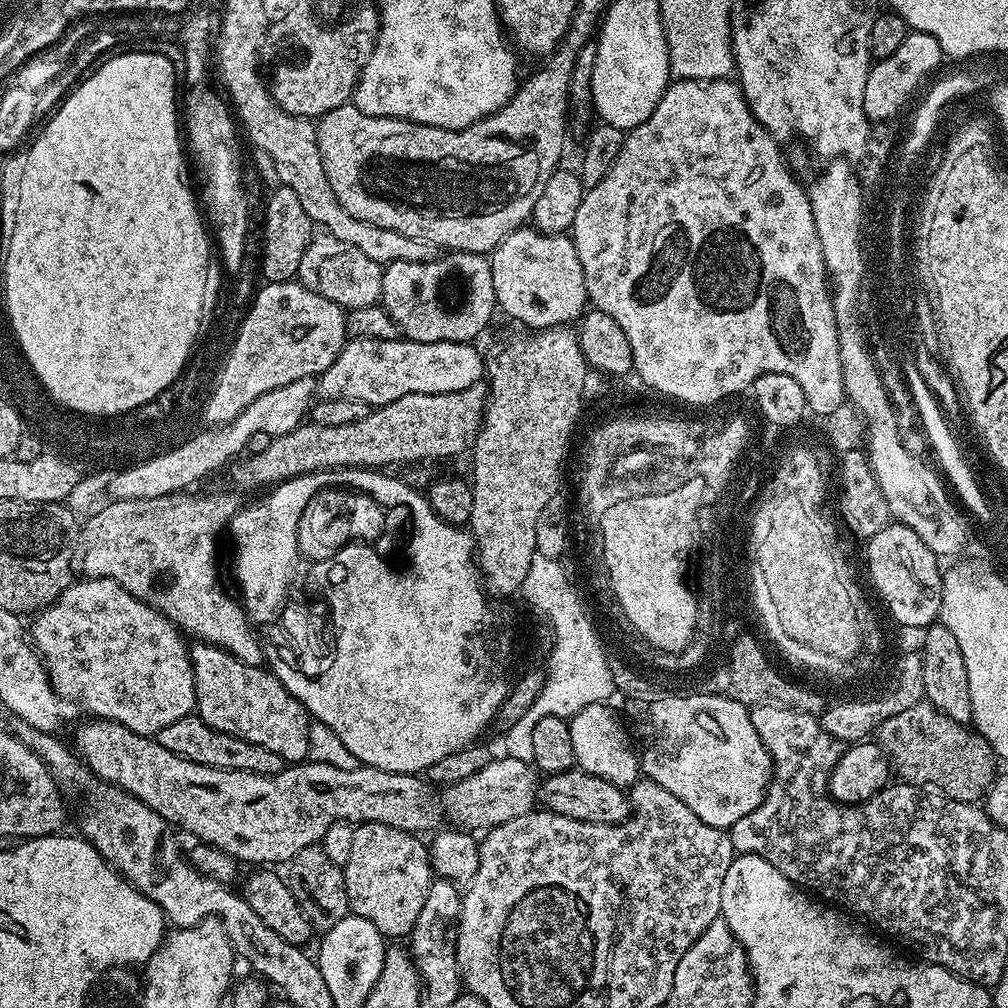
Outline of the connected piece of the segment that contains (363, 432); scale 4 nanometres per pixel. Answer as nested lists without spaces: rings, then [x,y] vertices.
[[[481,382],[446,394],[406,394],[389,404],[371,409],[366,418],[350,425],[328,426],[301,422],[297,428],[274,436],[266,450],[245,455],[231,465],[232,480],[240,488],[267,489],[308,472],[338,468],[384,470],[387,464],[414,460],[444,460],[471,449],[484,418],[488,385]]]

